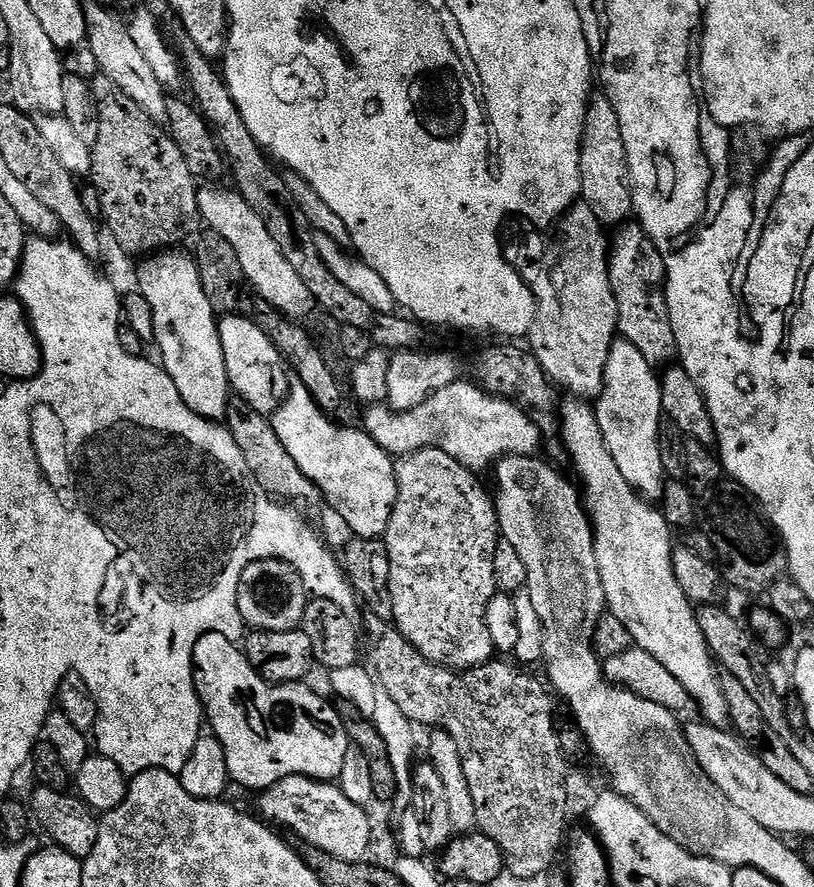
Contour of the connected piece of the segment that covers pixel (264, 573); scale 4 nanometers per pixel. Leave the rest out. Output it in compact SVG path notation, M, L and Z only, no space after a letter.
M256 560L242 570L236 605L245 629L254 632L295 632L303 625L308 603L309 593L289 564L283 564L281 560Z

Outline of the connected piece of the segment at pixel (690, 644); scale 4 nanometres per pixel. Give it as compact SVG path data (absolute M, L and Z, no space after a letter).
M568 398L558 408L558 436L562 441L563 451L568 451L572 464L576 467L575 479L578 481L579 491L582 493L584 511L592 526L592 534L596 541L596 557L598 558L598 574L602 578L604 603L607 611L626 630L630 630L630 638L635 647L641 648L646 654L658 658L682 686L686 686L686 694L693 705L700 707L703 723L713 724L715 728L723 729L729 723L726 698L720 689L718 665L712 658L712 651L706 646L706 638L702 638L700 621L697 609L691 600L682 594L682 586L678 586L678 578L674 578L672 565L673 529L669 528L663 511L653 506L636 493L622 474L602 438L602 430L598 426L598 418L591 403Z

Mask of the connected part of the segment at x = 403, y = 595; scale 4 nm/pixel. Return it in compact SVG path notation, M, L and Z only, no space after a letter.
M427 448L405 456L396 464L396 501L382 543L386 553L391 619L403 639L411 642L431 664L467 670L493 659L492 639L486 630L486 610L497 595L494 554L501 539L493 497L479 484L477 473L462 466L450 454Z

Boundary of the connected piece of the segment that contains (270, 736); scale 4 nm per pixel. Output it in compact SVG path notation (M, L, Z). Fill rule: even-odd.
M206 634L194 646L194 654L192 655L192 680L196 683L196 694L200 699L201 707L204 708L207 727L210 729L211 735L215 736L216 741L224 748L224 758L226 760L226 766L228 767L228 778L233 785L241 784L244 788L263 790L291 776L304 776L307 780L319 782L332 782L339 777L343 759L346 758L346 754L350 749L348 736L344 733L344 724L340 721L339 714L314 689L307 688L309 686L307 683L267 684L252 669L250 662L244 657L243 651L237 645L230 643L226 638L222 638L222 634Z

